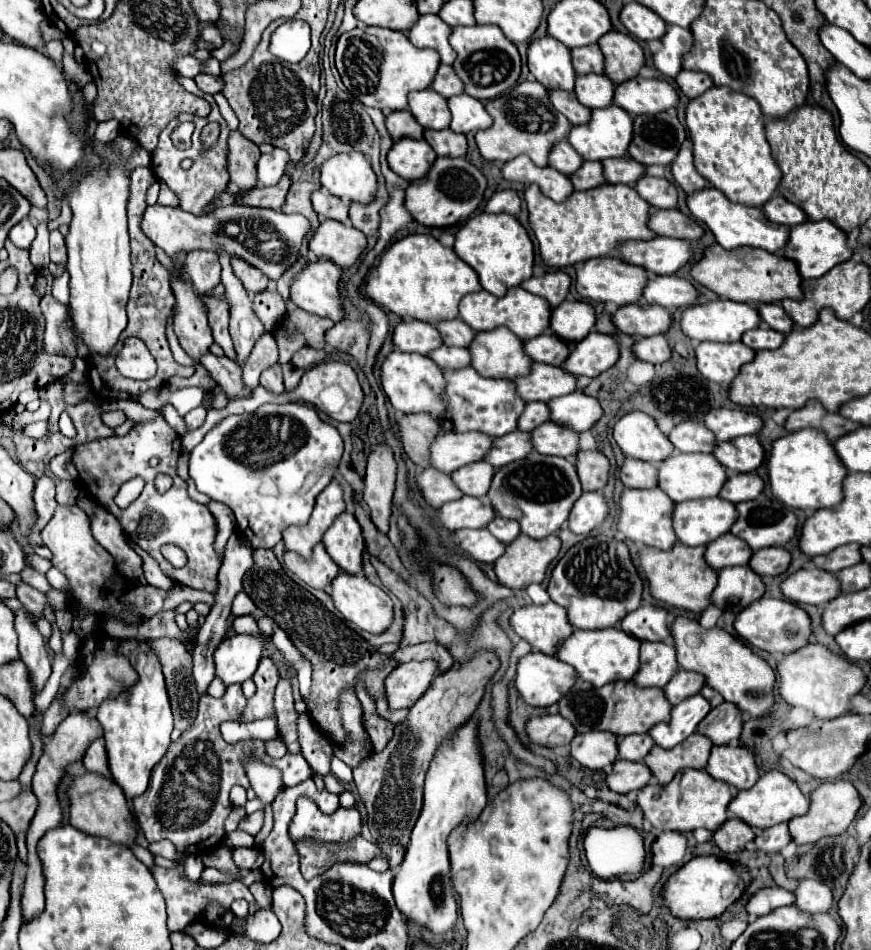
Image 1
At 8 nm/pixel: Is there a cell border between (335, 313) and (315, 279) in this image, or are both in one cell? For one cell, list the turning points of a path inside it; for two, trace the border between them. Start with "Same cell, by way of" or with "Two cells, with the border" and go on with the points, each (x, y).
Same cell, by way of (319, 296)

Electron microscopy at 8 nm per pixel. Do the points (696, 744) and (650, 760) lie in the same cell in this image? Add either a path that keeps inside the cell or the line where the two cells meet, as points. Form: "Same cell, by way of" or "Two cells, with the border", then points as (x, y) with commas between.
Same cell, by way of (683, 764)

